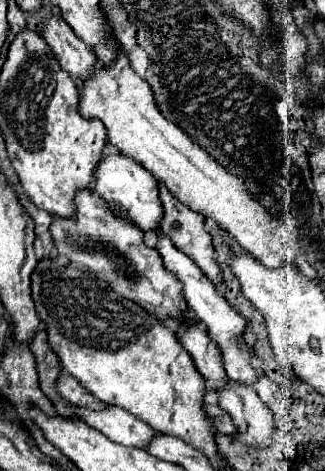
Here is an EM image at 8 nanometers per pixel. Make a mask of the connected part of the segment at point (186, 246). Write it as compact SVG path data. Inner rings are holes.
M158 184L158 192L160 192L160 200L162 200L162 206L164 206L164 220L162 220L162 232L174 242L174 246L184 252L186 256L190 256L196 266L214 282L214 286L220 286L222 284L222 272L214 260L214 248L212 248L212 238L210 234L206 232L204 228L204 216L190 210L188 206L182 206L182 202L178 202L168 190L166 186Z

